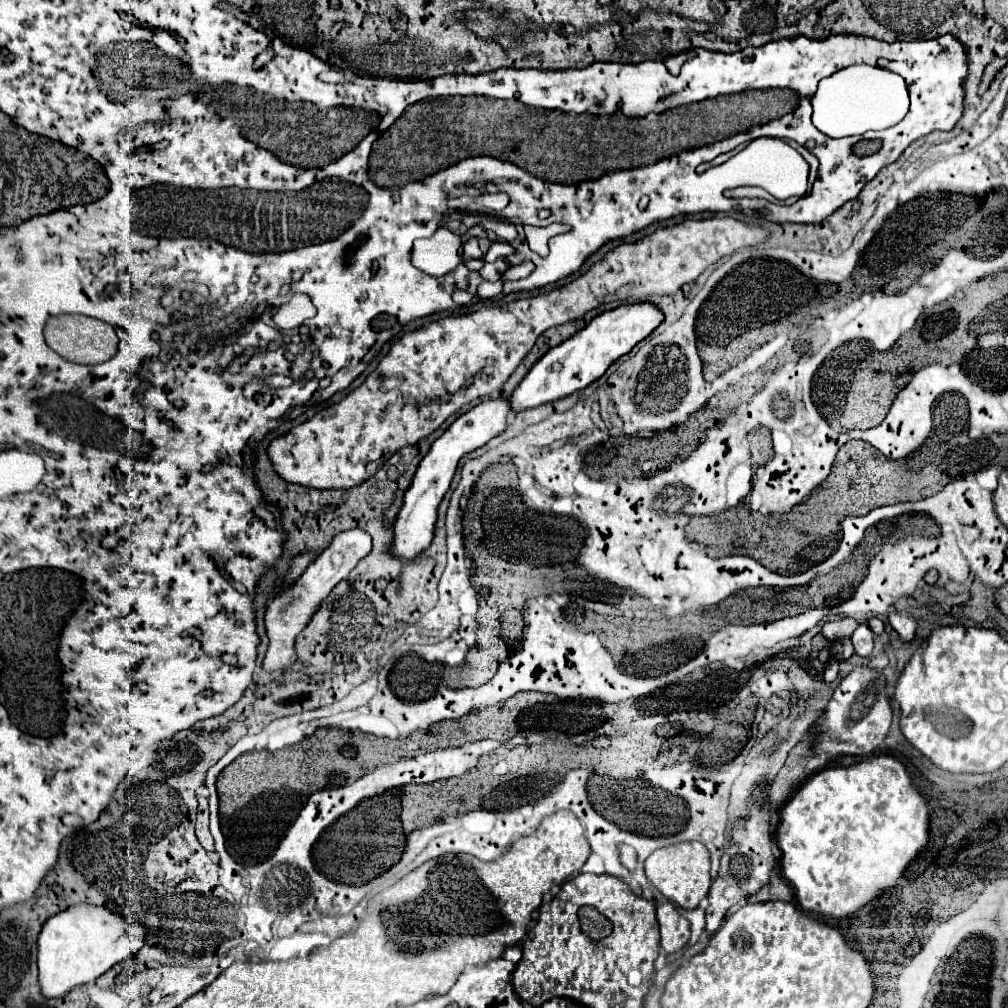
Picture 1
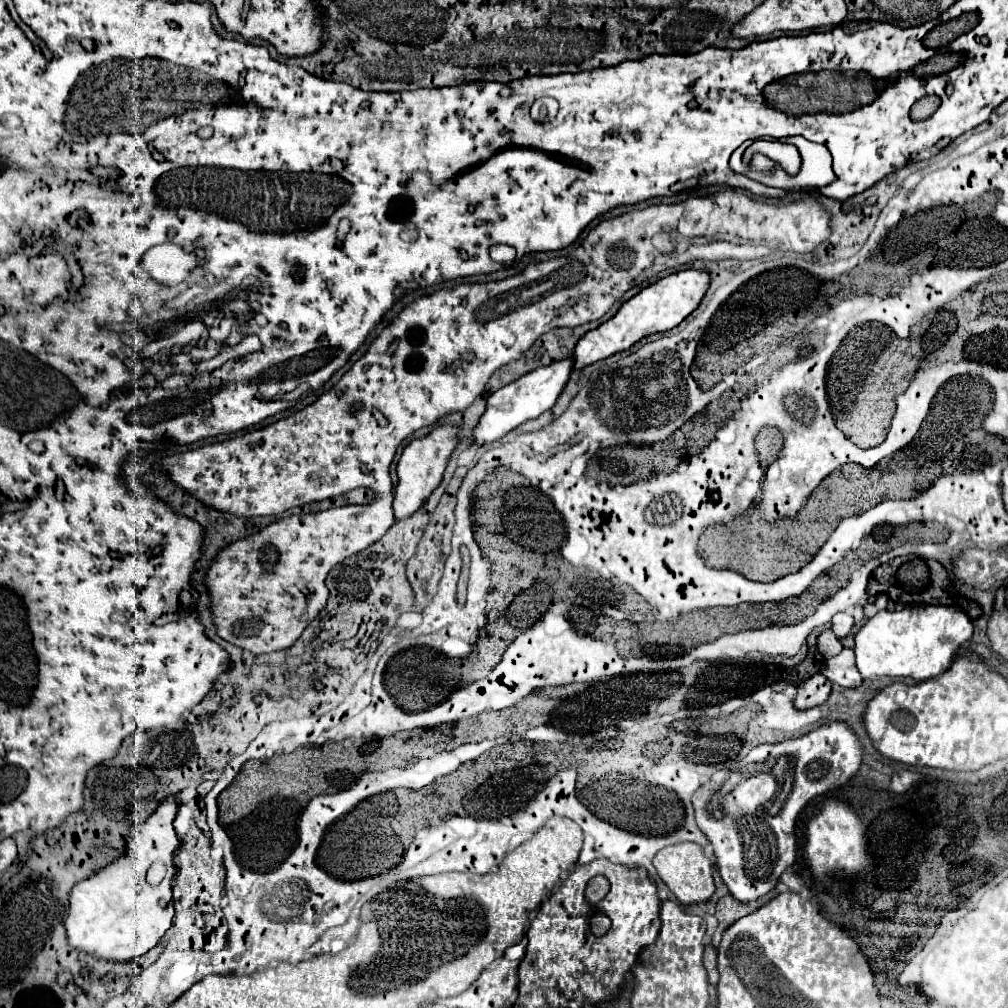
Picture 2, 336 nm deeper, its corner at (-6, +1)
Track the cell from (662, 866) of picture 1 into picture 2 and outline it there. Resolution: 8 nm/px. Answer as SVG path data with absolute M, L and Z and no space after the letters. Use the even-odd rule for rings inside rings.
M676 843L670 847L664 847L654 857L654 867L660 875L660 879L668 885L668 889L678 897L680 903L702 903L708 901L714 895L714 879L712 879L712 863L702 853L700 845L696 843Z

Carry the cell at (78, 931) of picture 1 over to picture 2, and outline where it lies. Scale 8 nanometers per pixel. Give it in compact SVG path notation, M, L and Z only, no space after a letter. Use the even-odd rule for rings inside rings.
M176 797L160 801L158 813L152 813L126 837L126 853L96 871L86 881L74 885L70 893L70 915L66 919L66 933L72 947L112 961L132 961L152 947L156 947L162 935L170 929L174 917L172 905L172 875L174 853L180 847L180 839L172 827L178 813ZM160 859L166 863L166 877L160 885L152 887L146 881L146 871Z

